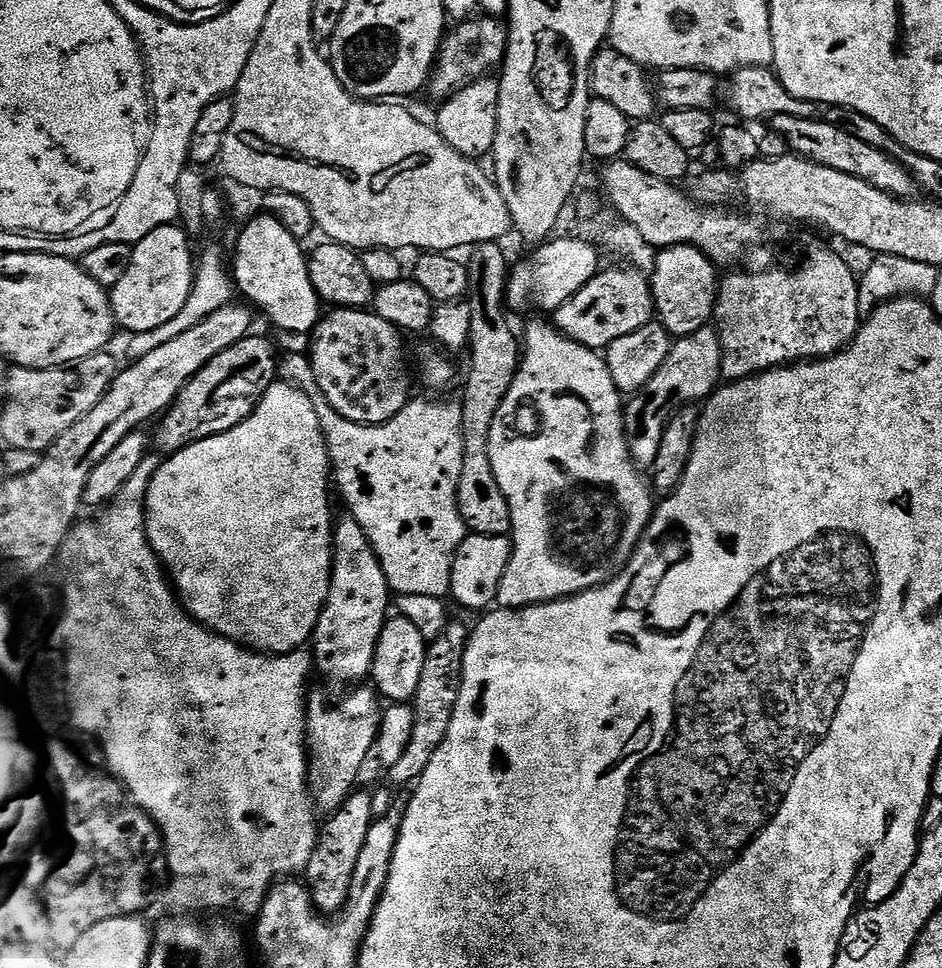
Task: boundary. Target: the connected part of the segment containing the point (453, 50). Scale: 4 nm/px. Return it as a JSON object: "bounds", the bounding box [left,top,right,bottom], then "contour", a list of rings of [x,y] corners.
{"bounds":[430,14,508,98],"contour":[[[485,14],[459,21],[456,28],[447,29],[444,41],[440,43],[440,53],[436,55],[436,63],[432,66],[430,88],[439,98],[447,98],[457,88],[464,87],[474,80],[495,73],[503,65],[504,55],[508,49],[508,29],[505,21],[491,20]]]}

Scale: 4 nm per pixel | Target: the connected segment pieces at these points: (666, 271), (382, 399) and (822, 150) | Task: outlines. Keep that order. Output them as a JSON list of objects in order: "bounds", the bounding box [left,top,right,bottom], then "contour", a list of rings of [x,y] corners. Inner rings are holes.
[{"bounds":[650,244,717,338],"contour":[[[675,244],[672,248],[659,249],[655,255],[656,265],[650,271],[650,283],[654,312],[659,323],[674,338],[709,327],[716,311],[717,265],[691,244]]]},{"bounds":[310,306,413,424],"contour":[[[347,306],[331,310],[329,316],[328,313],[321,315],[311,337],[310,359],[315,375],[321,376],[330,387],[337,388],[361,412],[363,423],[381,424],[394,418],[413,395],[408,352],[404,349],[405,333],[375,310],[364,312],[363,307]]]},{"bounds":[771,112,918,198],"contour":[[[782,112],[771,117],[771,131],[780,133],[786,138],[789,149],[797,156],[804,156],[813,160],[815,164],[830,166],[830,170],[842,170],[854,178],[862,178],[872,186],[901,198],[912,198],[917,195],[918,185],[916,180],[893,156],[887,156],[882,150],[869,146],[854,138],[847,127],[831,124],[828,120],[811,120],[808,116],[800,116],[791,112]]]}]

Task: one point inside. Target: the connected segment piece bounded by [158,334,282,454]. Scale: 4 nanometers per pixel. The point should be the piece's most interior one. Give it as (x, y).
(226, 390)

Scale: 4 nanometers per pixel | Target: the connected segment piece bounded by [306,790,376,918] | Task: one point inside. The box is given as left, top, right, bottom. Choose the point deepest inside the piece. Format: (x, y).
(331, 872)

